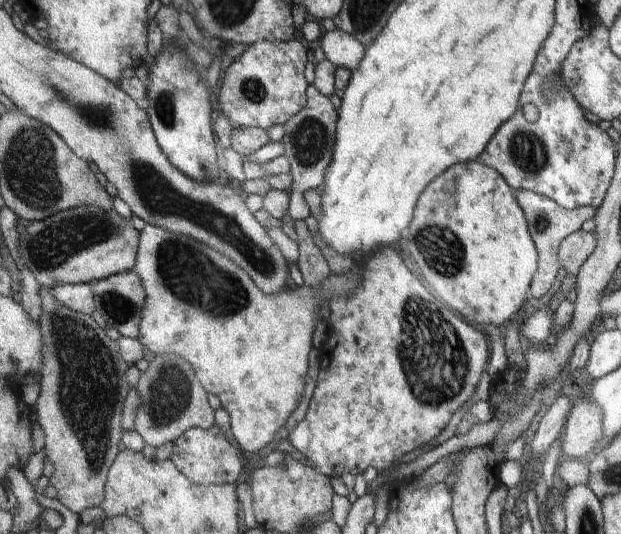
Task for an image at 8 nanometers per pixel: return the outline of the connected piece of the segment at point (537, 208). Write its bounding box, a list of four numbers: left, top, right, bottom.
[513,190,596,303]

